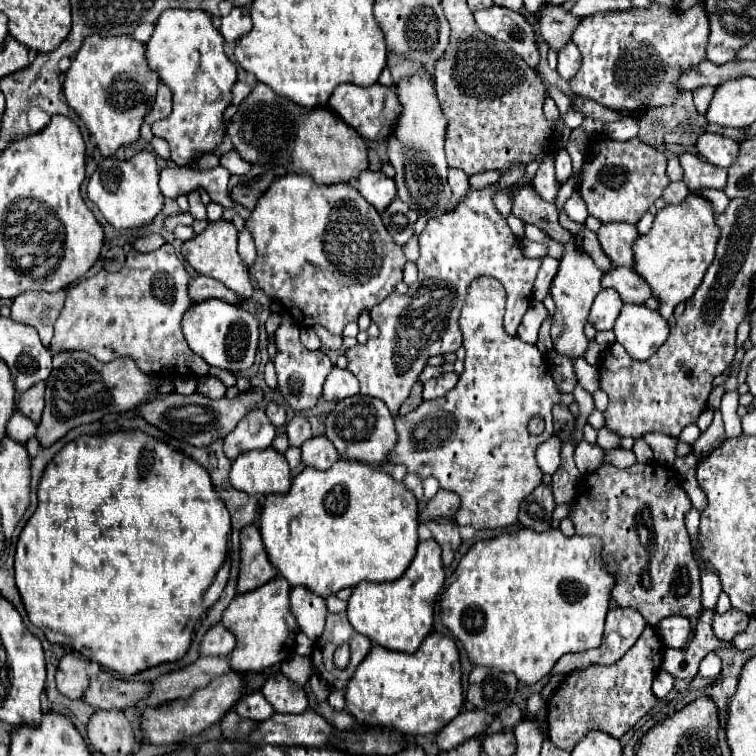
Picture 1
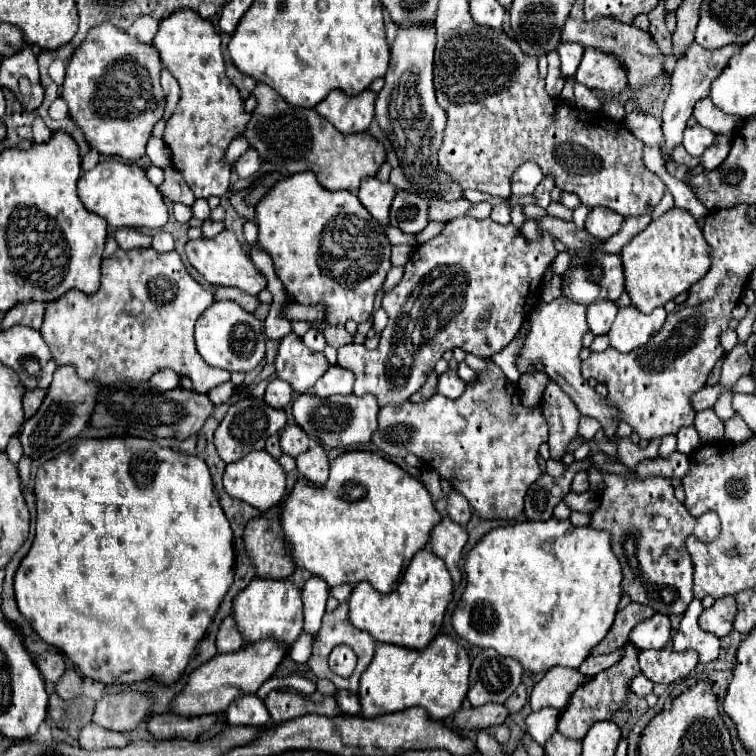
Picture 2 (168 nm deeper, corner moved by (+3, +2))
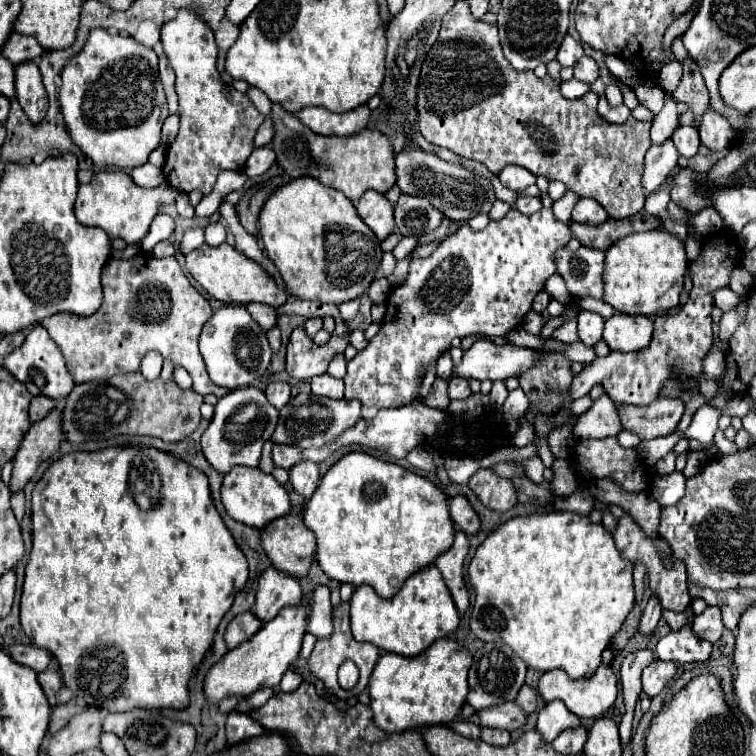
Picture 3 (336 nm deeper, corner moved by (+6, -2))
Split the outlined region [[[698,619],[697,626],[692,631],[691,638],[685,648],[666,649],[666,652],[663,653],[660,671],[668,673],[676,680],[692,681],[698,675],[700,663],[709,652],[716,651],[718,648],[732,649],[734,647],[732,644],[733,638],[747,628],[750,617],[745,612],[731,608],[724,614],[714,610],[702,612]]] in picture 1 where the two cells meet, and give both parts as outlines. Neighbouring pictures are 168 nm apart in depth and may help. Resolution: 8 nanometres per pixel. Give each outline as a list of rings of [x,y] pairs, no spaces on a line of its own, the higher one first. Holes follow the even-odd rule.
[[[735,608],[727,610],[724,614],[714,611],[712,632],[722,643],[732,643],[733,638],[747,628],[748,620],[750,620],[748,614]]]
[[[714,610],[701,613],[685,648],[666,649],[660,671],[668,673],[676,680],[692,681],[698,675],[700,663],[709,652],[716,651],[718,648],[734,647],[732,643],[722,643],[714,636],[711,626],[712,616],[714,616]]]

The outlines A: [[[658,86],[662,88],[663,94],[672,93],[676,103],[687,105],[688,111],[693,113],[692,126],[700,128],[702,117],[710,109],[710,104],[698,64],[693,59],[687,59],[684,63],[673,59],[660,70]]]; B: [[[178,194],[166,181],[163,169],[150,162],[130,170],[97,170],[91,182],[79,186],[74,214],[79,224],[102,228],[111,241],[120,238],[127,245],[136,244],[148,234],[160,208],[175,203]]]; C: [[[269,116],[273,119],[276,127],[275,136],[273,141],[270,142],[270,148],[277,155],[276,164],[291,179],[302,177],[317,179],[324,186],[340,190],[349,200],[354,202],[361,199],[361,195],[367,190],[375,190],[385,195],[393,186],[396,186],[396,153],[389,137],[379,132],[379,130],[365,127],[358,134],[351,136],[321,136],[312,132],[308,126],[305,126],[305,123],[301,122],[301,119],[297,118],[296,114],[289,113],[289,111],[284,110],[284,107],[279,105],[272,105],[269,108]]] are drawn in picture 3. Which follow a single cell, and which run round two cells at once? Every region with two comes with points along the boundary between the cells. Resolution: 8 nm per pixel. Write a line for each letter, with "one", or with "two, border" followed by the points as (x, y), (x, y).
A: two, border (682, 63), (678, 86), (671, 92)
B: two, border (127, 170), (126, 172), (130, 179), (142, 187), (154, 187), (165, 181)
C: one

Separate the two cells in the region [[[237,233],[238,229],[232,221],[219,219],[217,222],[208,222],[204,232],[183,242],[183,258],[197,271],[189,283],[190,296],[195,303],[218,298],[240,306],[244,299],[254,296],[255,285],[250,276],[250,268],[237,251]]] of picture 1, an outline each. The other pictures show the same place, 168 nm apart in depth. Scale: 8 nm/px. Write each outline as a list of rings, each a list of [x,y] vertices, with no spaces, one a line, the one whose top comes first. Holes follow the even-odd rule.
[[[219,219],[217,222],[208,222],[204,232],[183,242],[182,255],[198,274],[215,278],[244,299],[250,299],[254,296],[255,285],[250,276],[250,268],[238,254],[237,233],[238,229],[232,221]]]
[[[198,274],[191,277],[189,283],[189,292],[191,299],[196,302],[204,302],[204,300],[212,300],[218,298],[218,300],[223,300],[224,302],[230,302],[233,305],[240,306],[244,303],[244,298],[236,294],[227,285],[215,280],[215,278],[210,278]]]

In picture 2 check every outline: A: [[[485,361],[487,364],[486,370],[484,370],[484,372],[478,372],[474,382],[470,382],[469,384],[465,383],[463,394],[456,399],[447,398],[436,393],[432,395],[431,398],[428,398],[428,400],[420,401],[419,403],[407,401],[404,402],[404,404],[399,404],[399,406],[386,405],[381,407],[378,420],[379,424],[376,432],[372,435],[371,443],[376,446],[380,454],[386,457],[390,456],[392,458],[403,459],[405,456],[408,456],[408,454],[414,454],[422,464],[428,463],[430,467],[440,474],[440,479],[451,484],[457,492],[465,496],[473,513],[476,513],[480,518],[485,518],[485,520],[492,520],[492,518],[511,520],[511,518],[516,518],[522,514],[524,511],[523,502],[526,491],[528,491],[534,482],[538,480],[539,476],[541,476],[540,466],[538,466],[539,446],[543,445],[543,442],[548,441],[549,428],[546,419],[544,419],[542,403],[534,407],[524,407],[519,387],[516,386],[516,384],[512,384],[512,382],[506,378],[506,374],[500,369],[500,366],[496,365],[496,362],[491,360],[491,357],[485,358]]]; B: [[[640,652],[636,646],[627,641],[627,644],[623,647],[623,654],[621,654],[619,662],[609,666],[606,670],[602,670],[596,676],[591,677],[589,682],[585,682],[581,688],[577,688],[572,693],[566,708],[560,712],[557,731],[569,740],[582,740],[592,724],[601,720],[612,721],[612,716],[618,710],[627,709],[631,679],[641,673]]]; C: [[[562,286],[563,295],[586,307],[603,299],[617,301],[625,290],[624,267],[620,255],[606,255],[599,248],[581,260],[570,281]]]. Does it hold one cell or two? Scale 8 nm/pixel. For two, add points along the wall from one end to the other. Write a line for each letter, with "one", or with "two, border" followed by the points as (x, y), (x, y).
A: one
B: one
C: one

